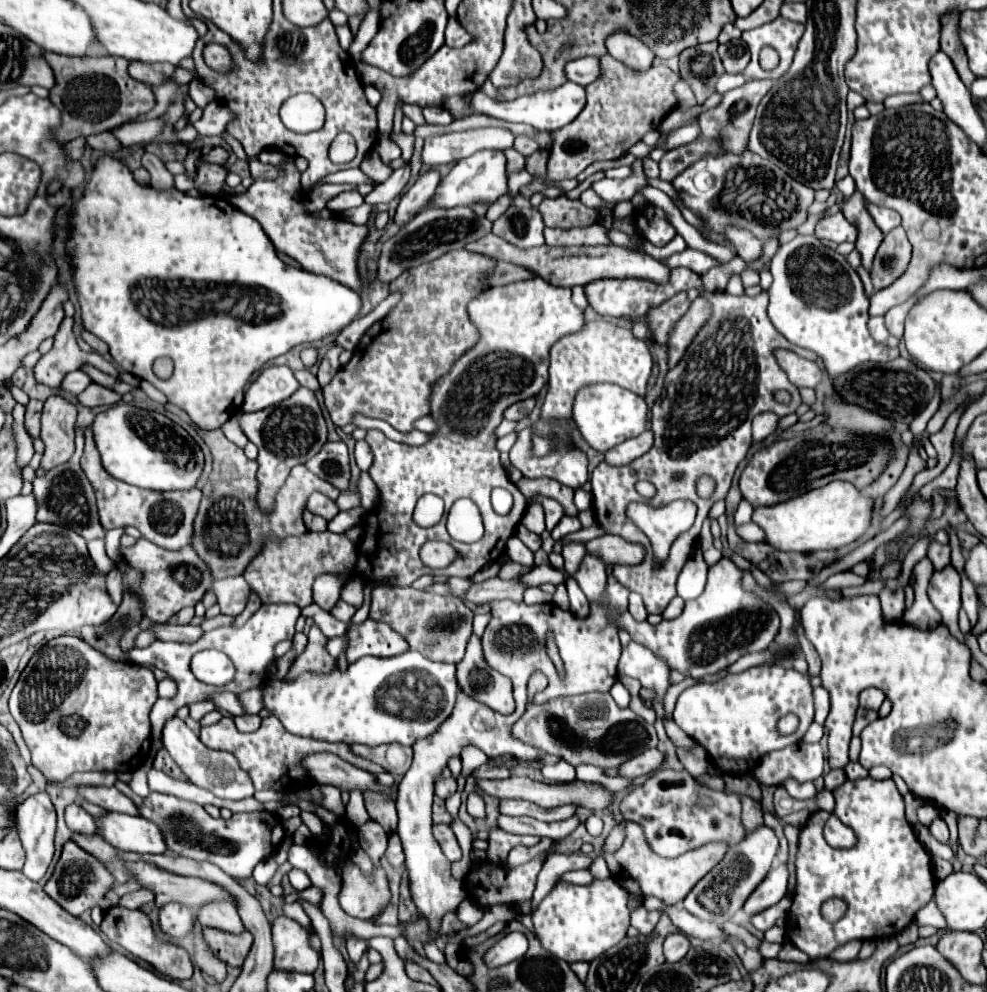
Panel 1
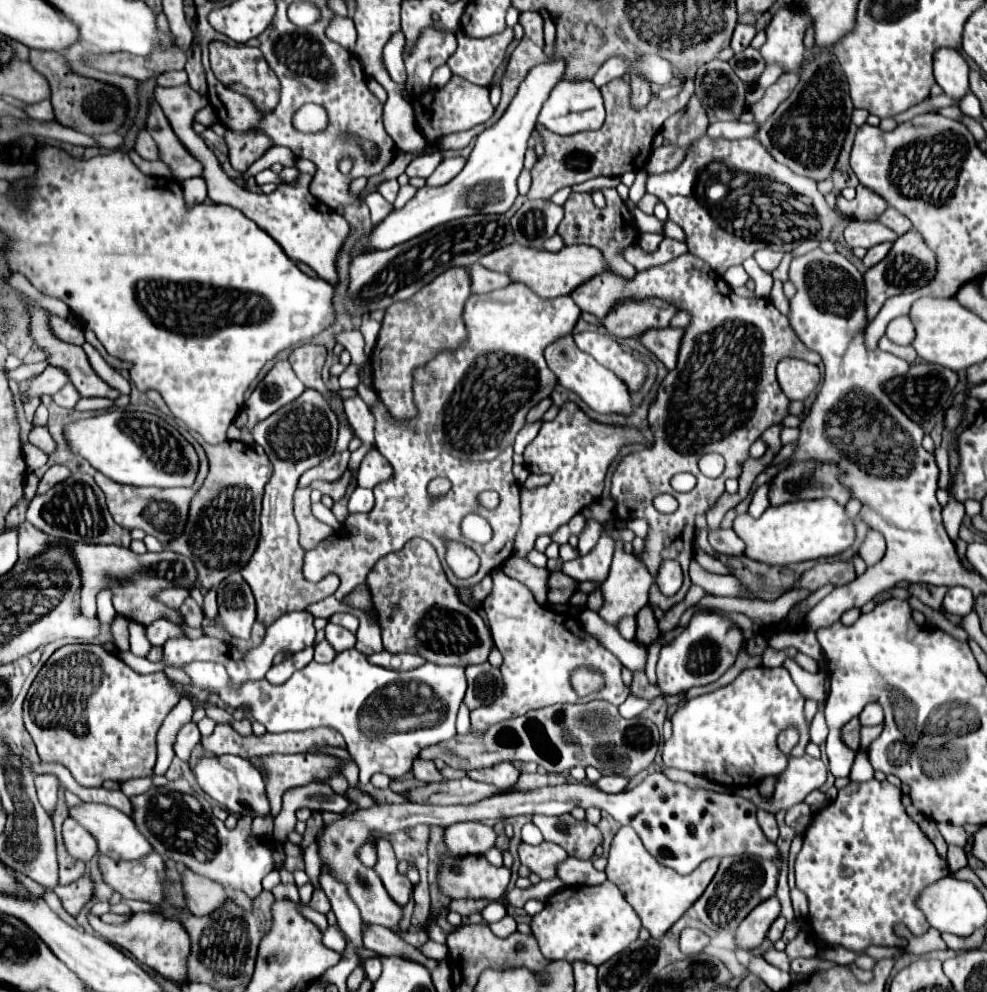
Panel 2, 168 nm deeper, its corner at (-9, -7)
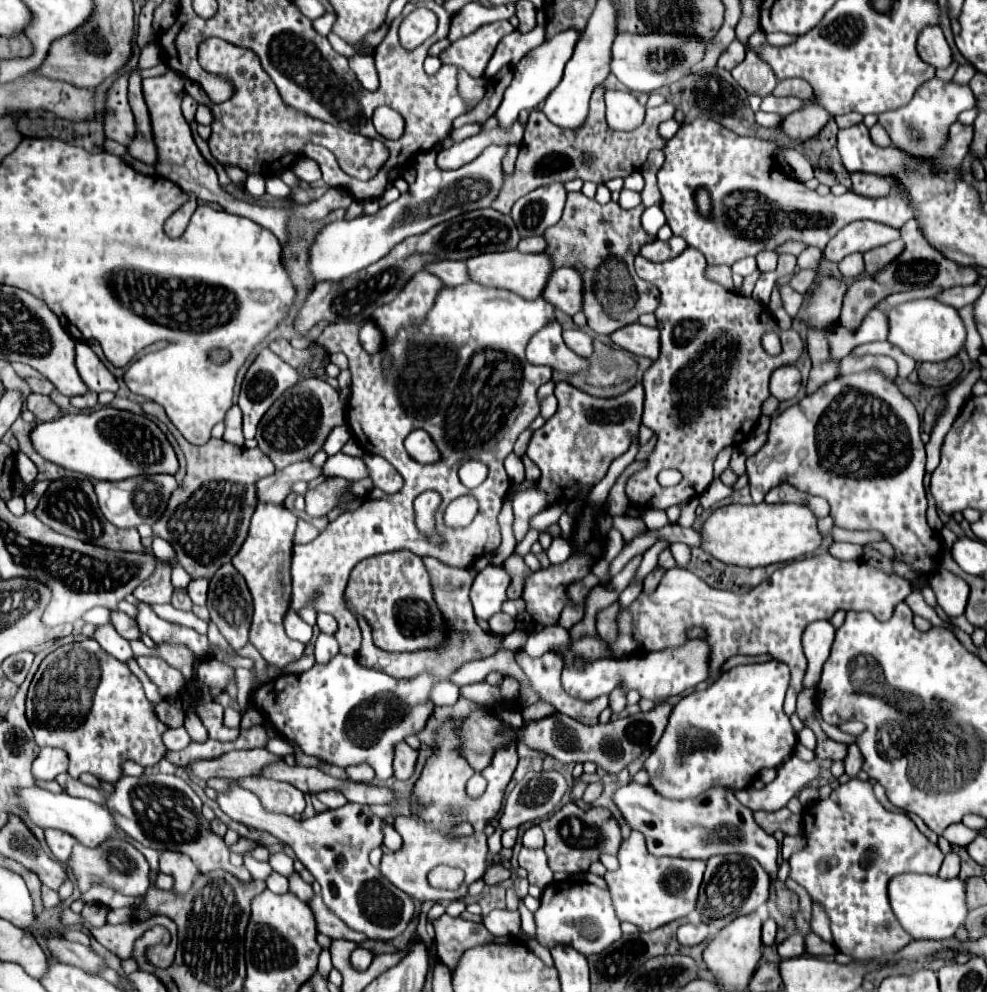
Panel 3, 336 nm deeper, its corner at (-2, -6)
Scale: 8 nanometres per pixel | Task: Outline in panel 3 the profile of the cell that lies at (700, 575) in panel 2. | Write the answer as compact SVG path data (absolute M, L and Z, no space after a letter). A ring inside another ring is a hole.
M670 544L670 552L680 568L686 568L690 564L690 546L686 544Z

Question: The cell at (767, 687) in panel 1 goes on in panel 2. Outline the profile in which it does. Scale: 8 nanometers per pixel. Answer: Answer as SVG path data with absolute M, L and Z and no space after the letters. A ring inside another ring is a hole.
M785 667L745 669L729 685L691 699L683 709L679 709L671 717L673 735L663 745L663 753L661 753L663 765L695 773L699 777L717 781L731 789L741 789L743 785L757 787L763 777L779 775L787 767L787 757L777 747L777 737L783 729L789 729L789 727L799 729L799 743L795 745L793 755L799 757L805 753L805 745L809 743L809 723L803 717L803 705L805 705L805 699L797 691Z

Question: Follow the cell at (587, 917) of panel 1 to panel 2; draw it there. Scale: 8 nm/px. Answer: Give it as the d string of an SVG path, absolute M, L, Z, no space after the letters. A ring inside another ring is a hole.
M611 881L597 887L563 887L545 901L545 909L531 921L533 935L545 959L565 959L569 963L589 961L593 965L601 965L627 949L637 939L639 927L639 917Z

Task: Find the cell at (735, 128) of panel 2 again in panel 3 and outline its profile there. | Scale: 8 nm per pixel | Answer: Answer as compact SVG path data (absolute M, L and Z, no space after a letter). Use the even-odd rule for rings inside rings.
M756 112L756 124L762 128L774 128L780 124L780 114L766 114L766 112Z

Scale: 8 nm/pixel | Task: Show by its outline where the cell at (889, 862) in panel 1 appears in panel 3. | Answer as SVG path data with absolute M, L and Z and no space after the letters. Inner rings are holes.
M852 778L846 784L834 788L826 800L810 804L804 810L802 818L804 818L806 846L796 854L792 854L790 878L810 894L812 902L824 906L830 918L834 946L838 948L838 952L848 954L852 960L870 960L870 958L888 958L898 950L902 950L912 940L912 936L900 926L900 922L892 914L888 900L888 882L890 878L906 872L938 874L944 858L942 850L936 844L932 844L908 816L888 812L878 802L872 784L862 782L858 778Z

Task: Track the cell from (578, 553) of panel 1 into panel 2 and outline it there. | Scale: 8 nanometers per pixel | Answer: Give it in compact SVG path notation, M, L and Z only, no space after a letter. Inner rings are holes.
M587 519L587 525L579 535L579 551L581 551L581 555L587 555L595 547L601 531L603 531L603 525L599 521Z

